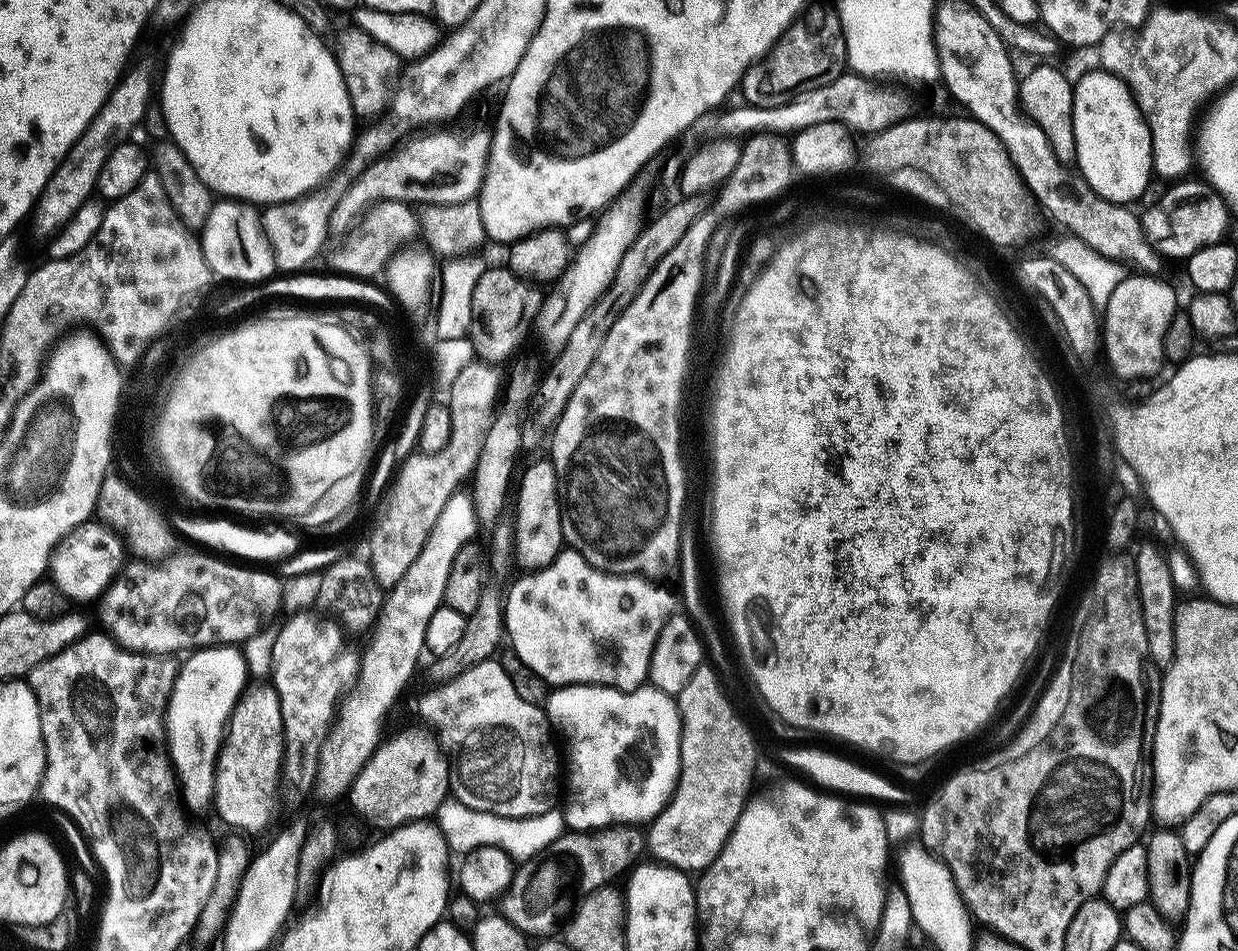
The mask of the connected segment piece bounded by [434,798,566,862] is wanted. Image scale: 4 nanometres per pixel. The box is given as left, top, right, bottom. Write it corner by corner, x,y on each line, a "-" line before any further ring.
454,798
445,799
437,810
434,820
453,853
467,854
475,848
494,846
501,848
516,862
531,860
537,854
547,853
549,846
566,831
564,813
560,810
526,818
510,818
482,810
470,810
470,806
459,804

